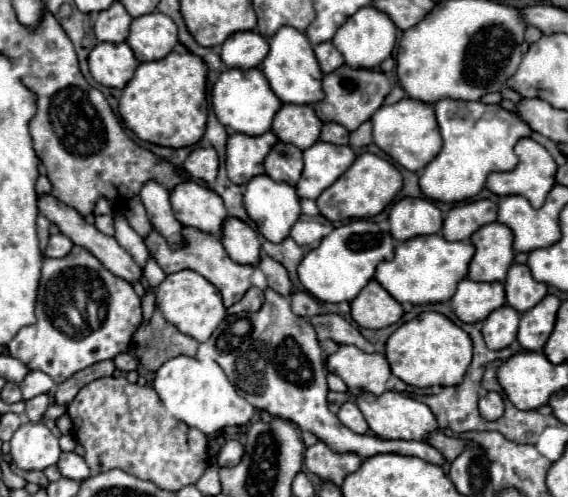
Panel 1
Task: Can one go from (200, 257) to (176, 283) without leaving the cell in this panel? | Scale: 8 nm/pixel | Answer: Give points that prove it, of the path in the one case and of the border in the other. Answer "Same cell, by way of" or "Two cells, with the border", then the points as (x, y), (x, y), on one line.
Two cells, with the border (167, 276), (183, 270), (196, 271), (196, 273), (202, 275), (204, 279), (210, 281), (218, 289), (222, 296), (224, 307), (227, 310)

